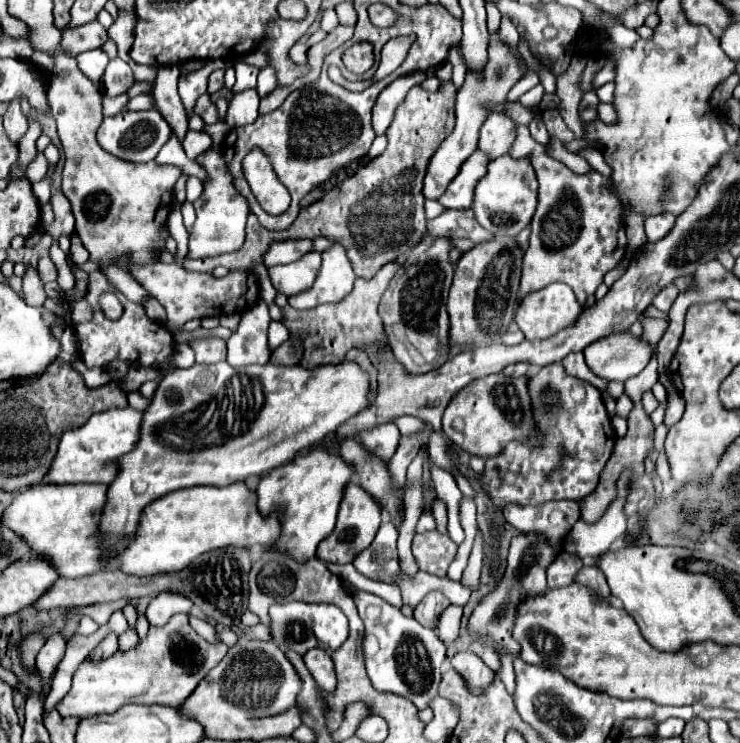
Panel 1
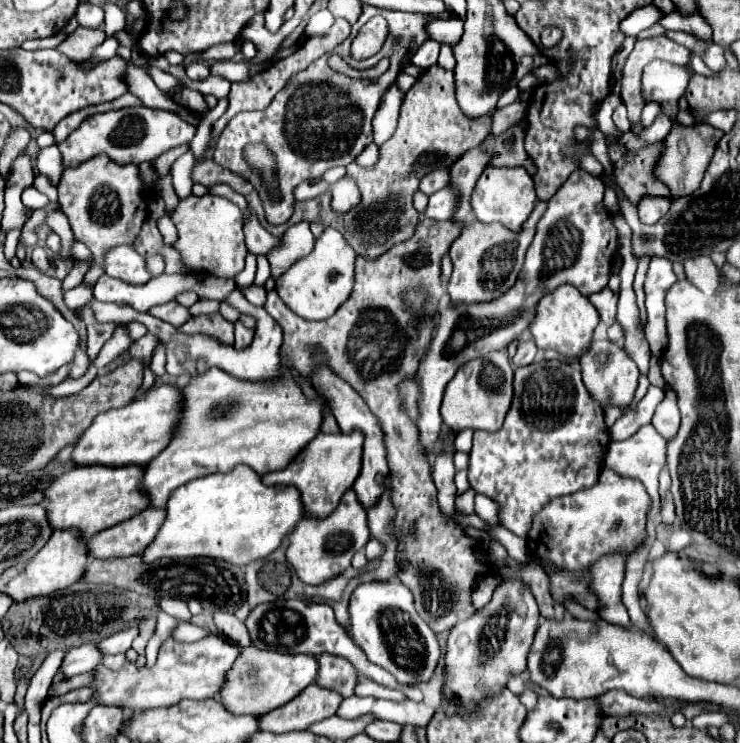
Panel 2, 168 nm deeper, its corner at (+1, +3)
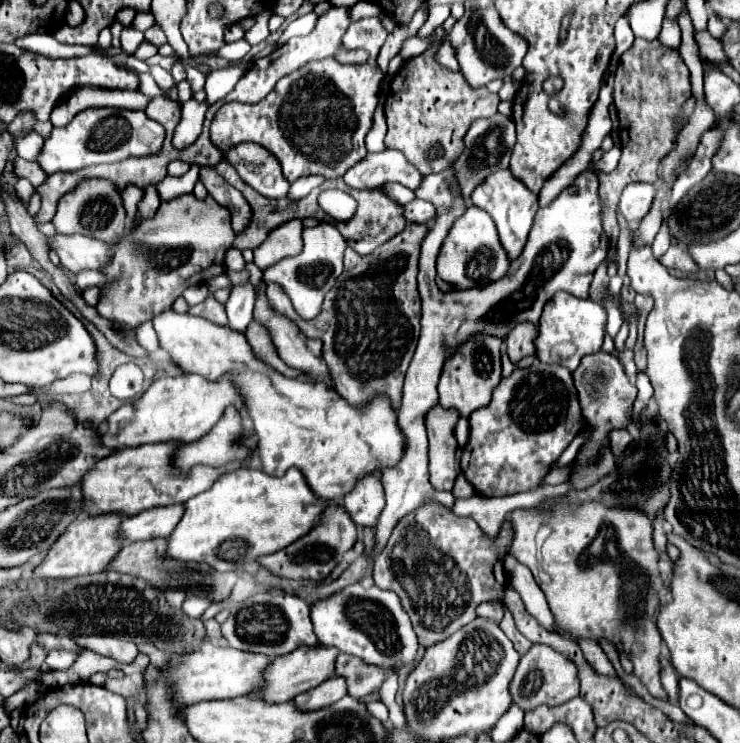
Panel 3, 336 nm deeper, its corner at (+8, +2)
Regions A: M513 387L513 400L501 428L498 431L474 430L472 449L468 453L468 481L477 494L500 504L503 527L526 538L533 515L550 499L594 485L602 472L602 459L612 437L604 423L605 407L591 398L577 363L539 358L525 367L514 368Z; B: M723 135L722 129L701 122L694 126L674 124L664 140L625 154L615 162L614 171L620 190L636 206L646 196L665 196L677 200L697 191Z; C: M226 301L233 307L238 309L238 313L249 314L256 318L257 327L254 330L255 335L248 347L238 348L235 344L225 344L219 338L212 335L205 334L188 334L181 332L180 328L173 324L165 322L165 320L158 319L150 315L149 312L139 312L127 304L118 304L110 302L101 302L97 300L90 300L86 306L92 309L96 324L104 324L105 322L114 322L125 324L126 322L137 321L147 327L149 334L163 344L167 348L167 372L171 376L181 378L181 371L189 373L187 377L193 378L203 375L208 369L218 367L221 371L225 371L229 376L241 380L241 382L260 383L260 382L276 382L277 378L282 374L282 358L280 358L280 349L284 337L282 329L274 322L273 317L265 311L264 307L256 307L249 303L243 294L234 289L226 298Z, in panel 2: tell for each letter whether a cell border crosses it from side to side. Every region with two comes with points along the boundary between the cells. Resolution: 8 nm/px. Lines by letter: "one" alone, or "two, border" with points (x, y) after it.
A: one
B: two, border (664, 140), (663, 149), (655, 165), (655, 174), (670, 188), (671, 197)
C: one

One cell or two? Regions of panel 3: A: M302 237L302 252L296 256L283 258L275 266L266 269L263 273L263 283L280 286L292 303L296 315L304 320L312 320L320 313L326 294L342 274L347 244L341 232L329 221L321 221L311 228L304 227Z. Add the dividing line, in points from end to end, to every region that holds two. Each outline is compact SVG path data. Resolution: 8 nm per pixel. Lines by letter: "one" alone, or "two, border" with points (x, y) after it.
A: one

